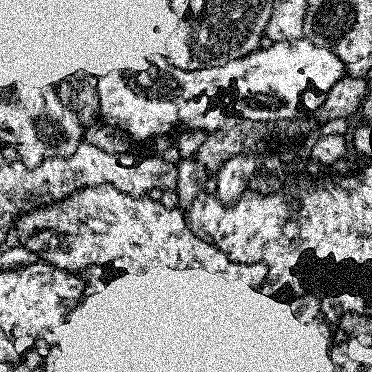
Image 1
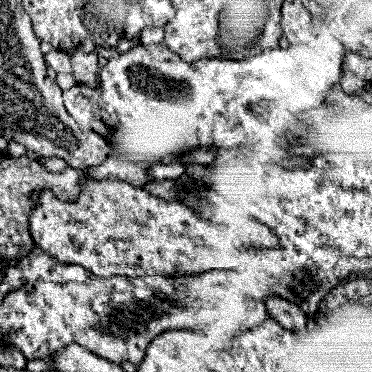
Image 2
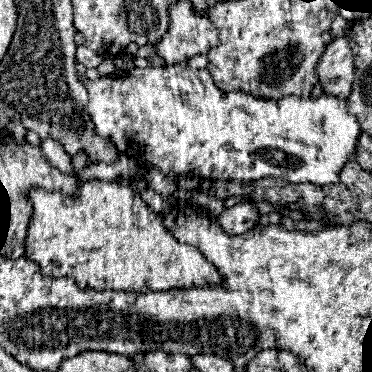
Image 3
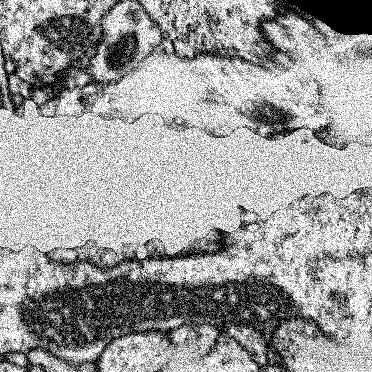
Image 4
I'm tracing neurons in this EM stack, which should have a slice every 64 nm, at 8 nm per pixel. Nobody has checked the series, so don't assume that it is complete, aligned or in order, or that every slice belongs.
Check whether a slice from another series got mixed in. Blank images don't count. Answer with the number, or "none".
none

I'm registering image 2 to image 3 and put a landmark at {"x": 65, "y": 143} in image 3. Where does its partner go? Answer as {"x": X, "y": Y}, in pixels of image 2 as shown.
{"x": 50, "y": 147}

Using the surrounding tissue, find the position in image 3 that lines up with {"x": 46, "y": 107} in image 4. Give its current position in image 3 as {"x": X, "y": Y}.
{"x": 105, "y": 76}

